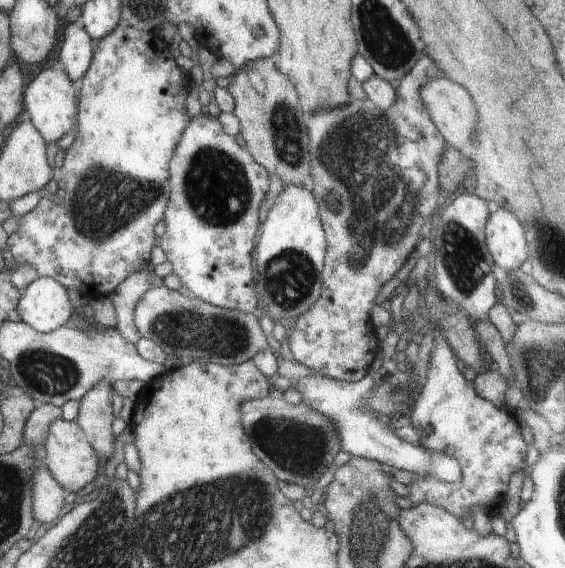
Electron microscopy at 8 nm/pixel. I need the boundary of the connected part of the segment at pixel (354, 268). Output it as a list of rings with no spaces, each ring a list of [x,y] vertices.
[[[427,53],[401,78],[401,82],[399,82],[396,90],[395,100],[384,111],[377,104],[372,103],[369,99],[365,99],[361,102],[351,100],[345,106],[341,106],[341,108],[325,107],[325,110],[323,110],[323,107],[321,107],[321,110],[311,112],[311,120],[309,120],[309,126],[307,126],[309,128],[309,154],[311,155],[311,184],[308,186],[317,201],[318,213],[326,234],[327,246],[322,270],[322,291],[320,297],[305,314],[299,315],[296,318],[295,324],[289,328],[287,337],[293,358],[299,364],[308,366],[319,375],[350,383],[357,382],[366,375],[371,363],[376,358],[378,349],[381,347],[377,340],[376,328],[369,319],[370,310],[375,306],[379,290],[399,272],[410,255],[415,252],[415,245],[421,240],[421,236],[419,236],[421,228],[423,226],[428,228],[431,215],[437,212],[439,206],[442,205],[439,204],[438,164],[445,151],[446,140],[432,121],[420,93],[421,89],[435,77],[445,77],[445,73],[437,66],[431,55]]]

